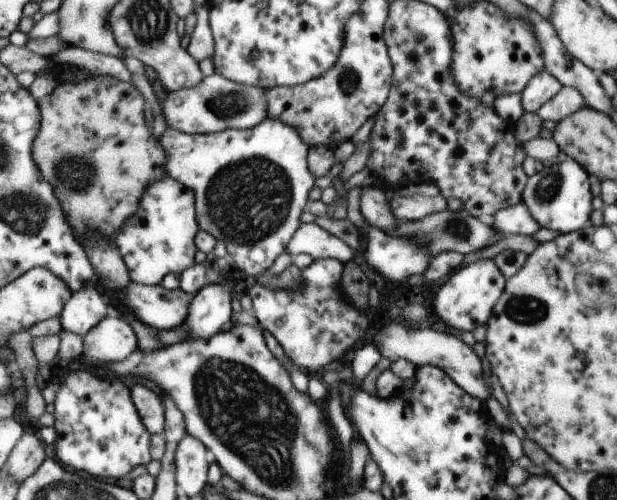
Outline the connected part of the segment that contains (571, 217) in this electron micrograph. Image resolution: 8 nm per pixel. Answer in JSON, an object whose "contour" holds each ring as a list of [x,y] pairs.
{"contour":[[[568,157],[562,162],[551,162],[540,172],[528,176],[528,184],[522,192],[522,201],[533,212],[534,219],[541,224],[541,228],[550,228],[564,235],[580,230],[590,220],[592,194],[588,174],[584,169],[576,159]]]}

